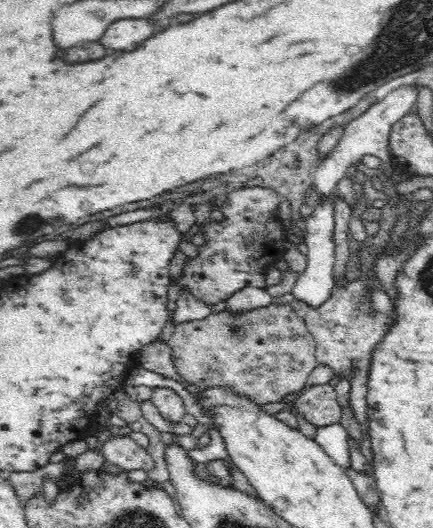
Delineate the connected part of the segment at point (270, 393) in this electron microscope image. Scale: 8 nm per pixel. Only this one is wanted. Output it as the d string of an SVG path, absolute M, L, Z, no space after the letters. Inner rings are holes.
M274 304L247 311L226 309L210 314L206 320L178 323L175 333L168 336L166 342L170 343L174 351L174 363L188 382L189 388L203 390L208 387L228 387L248 395L259 405L280 404L302 392L312 384L310 376L321 364L316 355L316 339L307 330L306 323L294 304Z

